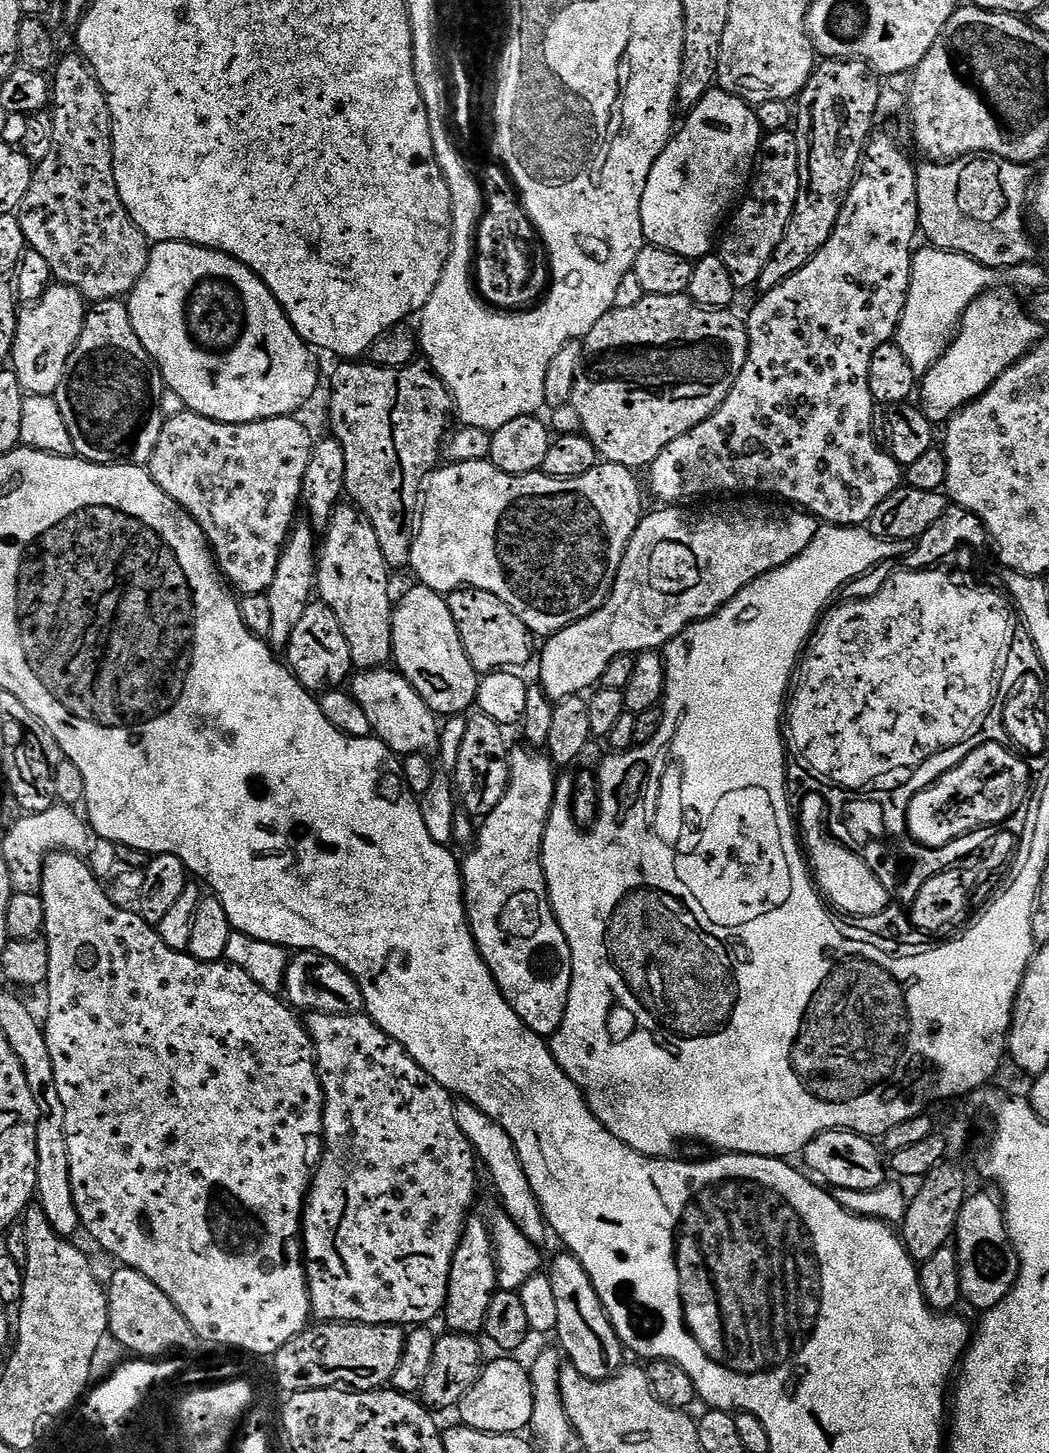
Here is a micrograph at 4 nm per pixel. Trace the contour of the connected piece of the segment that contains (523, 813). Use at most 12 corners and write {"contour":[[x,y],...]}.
{"contour":[[519,731],[458,852],[468,940],[529,1032],[566,1006],[540,827],[562,764]]}

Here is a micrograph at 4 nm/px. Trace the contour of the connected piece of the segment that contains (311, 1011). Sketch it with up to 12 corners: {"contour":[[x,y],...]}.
{"contour":[[306,948],[283,953],[275,991],[305,1018],[354,1016],[355,983]]}

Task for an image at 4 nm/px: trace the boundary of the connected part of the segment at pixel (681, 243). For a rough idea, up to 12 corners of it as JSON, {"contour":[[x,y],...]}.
{"contour":[[738,101],[693,107],[648,172],[647,243],[693,262],[762,135]]}

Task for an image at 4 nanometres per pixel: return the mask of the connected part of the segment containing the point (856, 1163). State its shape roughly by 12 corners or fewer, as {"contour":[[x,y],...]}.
{"contour":[[815,1132],[796,1149],[807,1179],[835,1194],[875,1184],[882,1156],[863,1136]]}

